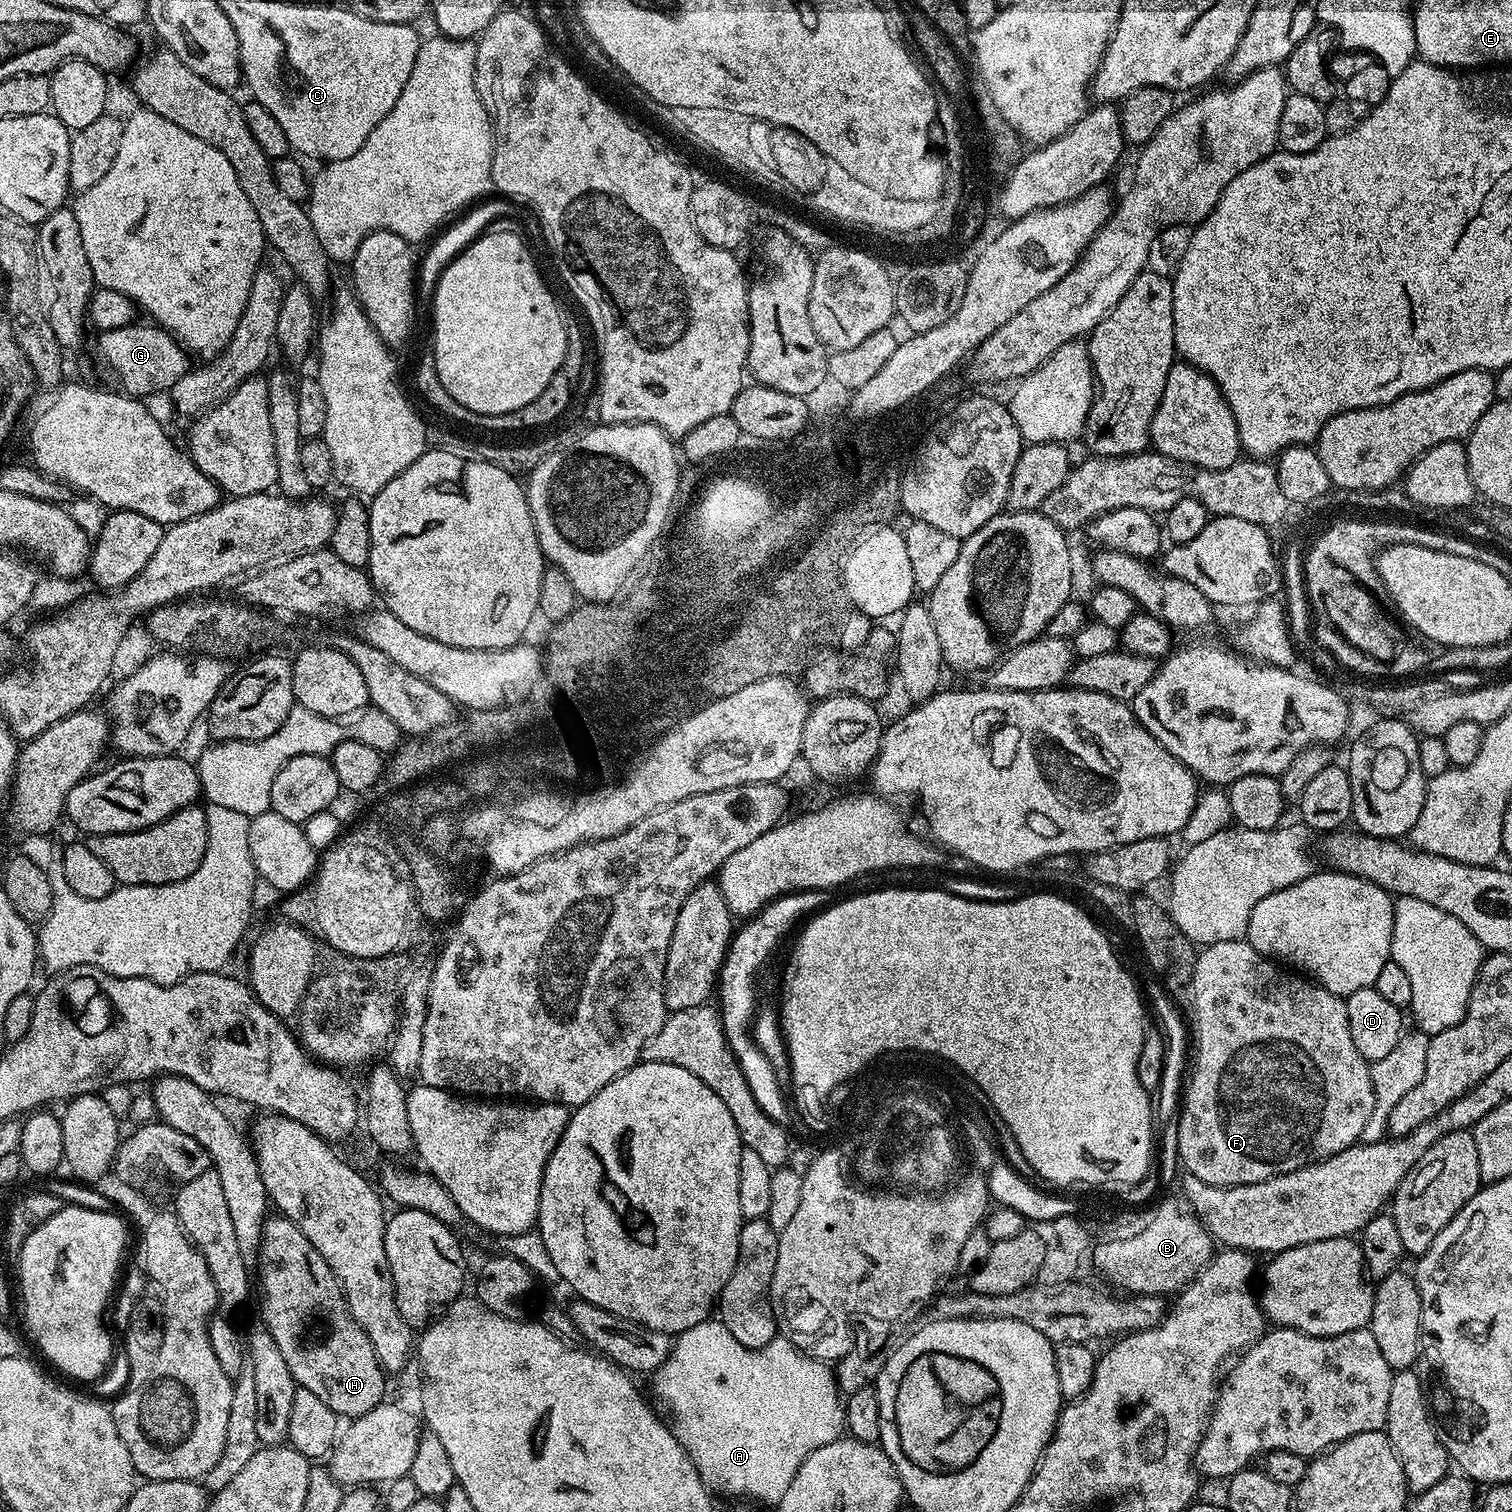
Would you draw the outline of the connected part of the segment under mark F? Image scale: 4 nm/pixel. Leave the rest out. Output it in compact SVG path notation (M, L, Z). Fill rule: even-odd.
M1247 939L1223 940L1199 949L1190 989L1191 996L1190 1036L1194 1041L1194 1048L1196 1044L1196 1065L1193 1068L1191 1065L1190 1068L1190 1079L1182 1096L1177 1126L1179 1163L1187 1175L1202 1178L1202 1182L1223 1188L1266 1182L1266 1178L1290 1174L1292 1170L1330 1158L1359 1141L1366 1130L1366 1122L1370 1122L1372 1111L1376 1109L1376 1099L1369 1061L1364 1060L1362 1054L1358 1054L1354 1038L1350 1038L1350 1018L1346 1014L1346 1003L1341 997L1303 975L1285 970L1277 961L1269 960L1261 952L1254 950L1254 946L1249 944Z

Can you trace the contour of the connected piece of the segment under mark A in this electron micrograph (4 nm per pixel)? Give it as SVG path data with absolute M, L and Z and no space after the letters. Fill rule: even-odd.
M719 1318L703 1320L698 1322L698 1326L690 1326L690 1330L679 1333L672 1341L672 1349L666 1362L662 1362L662 1366L651 1373L650 1380L652 1380L652 1388L656 1391L657 1398L664 1403L665 1410L672 1415L672 1420L670 1419L672 1432L694 1462L702 1482L713 1493L725 1492L728 1496L745 1496L743 1498L745 1501L761 1500L768 1506L775 1506L782 1498L782 1494L786 1494L791 1480L794 1479L794 1474L798 1474L798 1466L802 1466L802 1462L806 1462L806 1458L810 1458L814 1450L822 1450L822 1446L841 1439L846 1432L844 1427L845 1401L842 1399L842 1393L836 1382L836 1373L825 1361L807 1356L805 1352L801 1352L789 1340L783 1338L772 1340L761 1348L742 1346L742 1342L734 1339L734 1334L726 1330L726 1326Z

